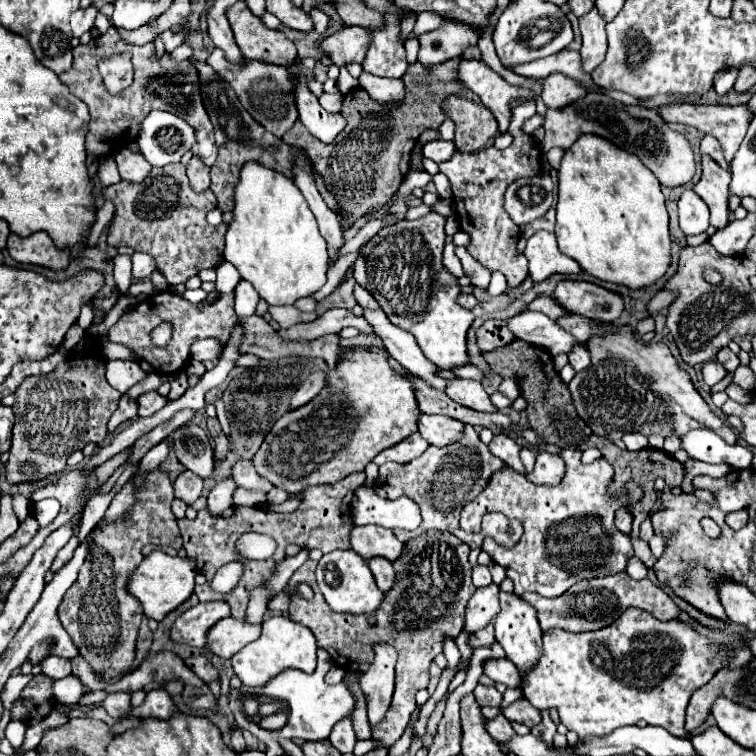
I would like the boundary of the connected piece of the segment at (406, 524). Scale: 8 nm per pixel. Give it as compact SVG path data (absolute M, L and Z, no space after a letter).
M362 484L354 490L352 520L360 526L376 524L392 530L414 530L420 524L420 506L408 496L402 496L398 500L382 500L376 494L376 486Z

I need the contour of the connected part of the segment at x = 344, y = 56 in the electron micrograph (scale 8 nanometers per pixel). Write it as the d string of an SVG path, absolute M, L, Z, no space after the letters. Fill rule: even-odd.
M346 26L322 38L318 46L336 66L346 66L350 62L362 64L368 50L368 32L364 32L362 26Z

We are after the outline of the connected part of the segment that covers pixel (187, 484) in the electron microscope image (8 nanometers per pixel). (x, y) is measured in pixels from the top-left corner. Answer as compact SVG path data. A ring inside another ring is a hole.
M184 470L174 482L176 498L182 498L186 504L192 504L202 494L202 478L190 470Z

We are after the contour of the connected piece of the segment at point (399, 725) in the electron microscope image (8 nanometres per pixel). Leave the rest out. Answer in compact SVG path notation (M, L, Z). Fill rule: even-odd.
M428 530L410 542L404 544L404 550L398 560L392 562L396 570L396 580L392 588L384 594L382 604L372 614L338 614L332 612L322 598L322 592L316 584L316 562L306 560L290 578L288 586L294 588L300 582L306 582L314 590L314 600L306 602L300 596L292 596L290 602L290 620L300 622L312 630L318 640L318 646L326 648L332 664L340 666L346 672L366 672L374 660L376 644L390 644L398 650L396 662L396 690L392 706L386 712L380 728L374 728L372 736L384 742L384 748L390 748L406 730L412 712L418 708L414 694L428 686L428 666L436 654L442 652L442 640L446 636L456 638L464 630L464 610L476 586L472 584L472 566L468 562L470 548L452 536L450 532Z

